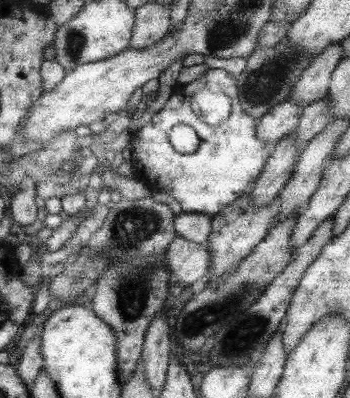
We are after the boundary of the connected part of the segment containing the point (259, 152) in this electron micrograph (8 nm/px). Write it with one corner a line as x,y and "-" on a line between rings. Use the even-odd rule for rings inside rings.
209,69
199,80
186,86
178,84
169,101
155,107
151,120
131,135
130,146
133,149
135,171
139,179
151,182
159,191
177,200
182,212
201,212
213,218
247,191
270,160
273,146
257,138
256,124
257,121
243,109
237,80
223,69
-
211,83
217,84
221,92
231,99
231,115
217,126
209,126
197,114
193,114
193,110
185,110
185,87
187,100
191,100
191,96
199,92
199,88
203,90
-
175,124
191,126
199,135
199,146
193,154
179,154
169,144
167,132

